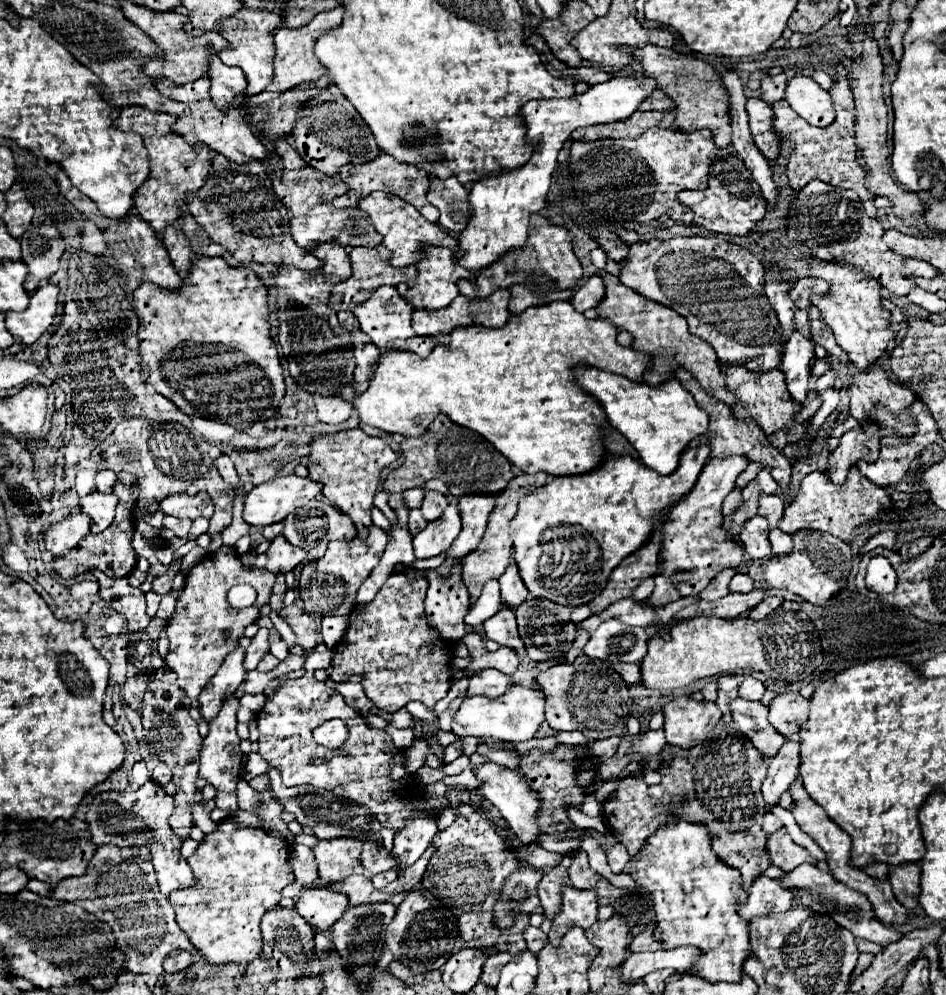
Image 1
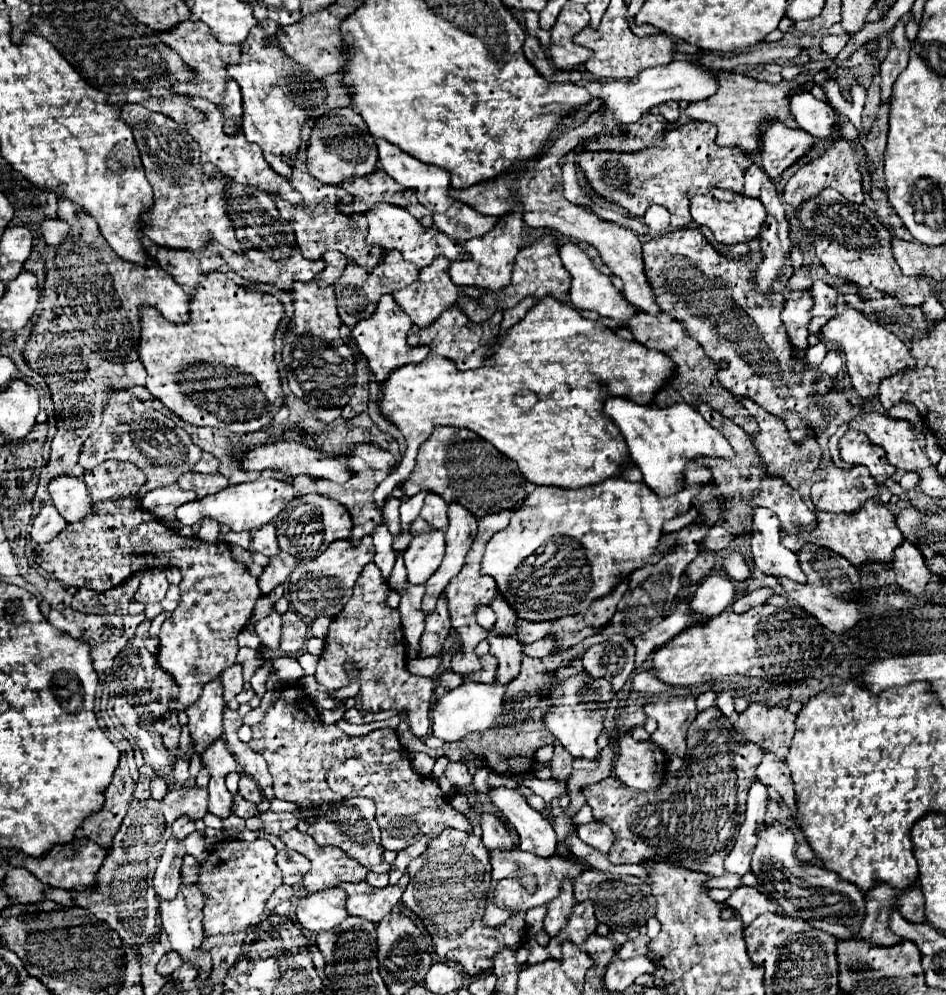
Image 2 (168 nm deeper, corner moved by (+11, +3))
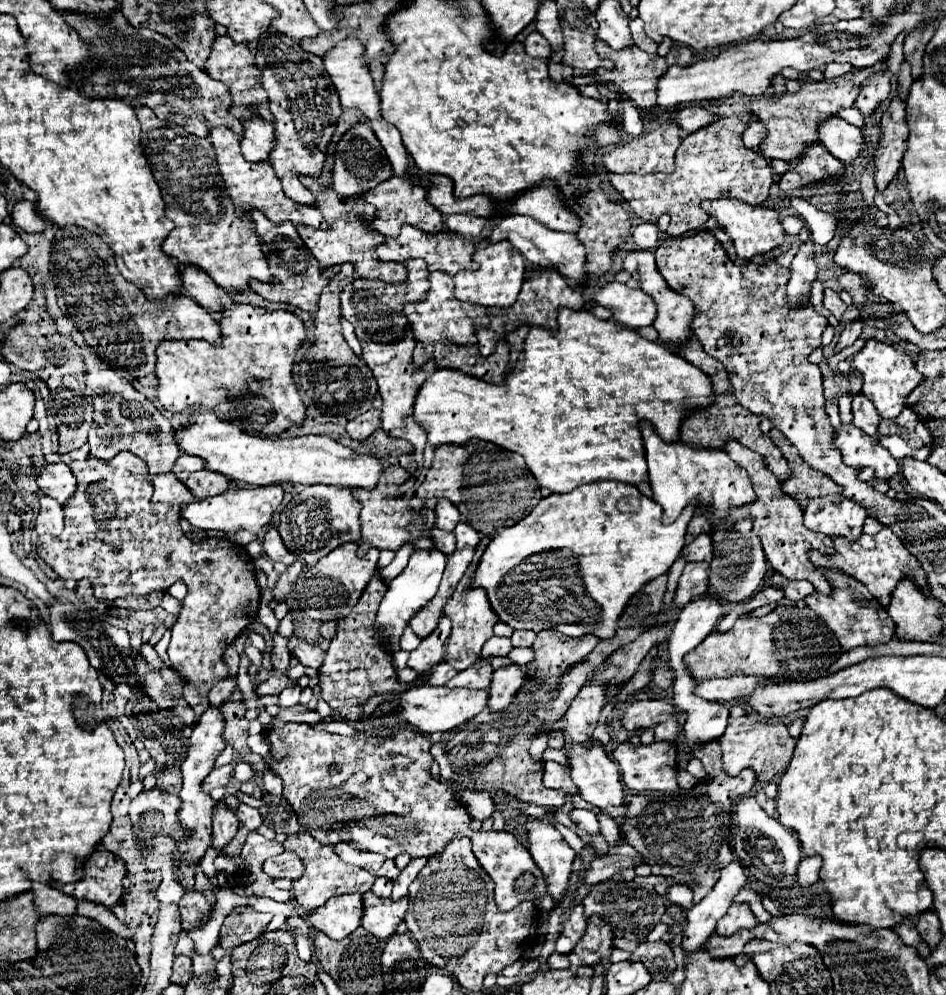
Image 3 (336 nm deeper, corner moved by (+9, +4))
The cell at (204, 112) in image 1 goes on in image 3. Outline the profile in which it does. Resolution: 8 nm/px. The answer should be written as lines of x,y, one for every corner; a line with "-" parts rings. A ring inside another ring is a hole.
216,126
210,130
208,134
214,152
216,152
216,160
218,160
218,168
220,168
220,176
224,180
224,188
228,192
228,196
232,200
238,200
242,204
242,208
246,208
246,212
258,208
262,210
272,222
284,222
290,220
294,224
308,224
314,228
328,228
328,222
322,218
320,210
316,206
306,206
306,204
298,204
294,200
290,200
284,192
282,192
282,184
280,180
274,176
274,170
270,168
268,162
248,162
240,148
238,148
238,134
234,134
230,128
226,126

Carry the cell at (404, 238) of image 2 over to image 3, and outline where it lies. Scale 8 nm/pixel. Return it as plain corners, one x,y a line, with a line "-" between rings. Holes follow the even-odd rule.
404,224
400,230
400,236
386,238
386,242
376,248
376,254
378,254
378,260
388,260
388,262
406,262
408,258
422,258
428,264
428,272
442,270
454,276
456,272
472,266
474,250
476,246
474,246
474,240
470,238
454,236
452,232
436,232
436,234
422,232
410,224

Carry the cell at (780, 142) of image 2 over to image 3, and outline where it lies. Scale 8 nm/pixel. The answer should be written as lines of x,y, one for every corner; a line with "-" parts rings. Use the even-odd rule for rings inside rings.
812,142
796,160
790,162
790,170
782,174
778,186
788,192
828,176
840,176
842,172
840,160
834,158
820,142

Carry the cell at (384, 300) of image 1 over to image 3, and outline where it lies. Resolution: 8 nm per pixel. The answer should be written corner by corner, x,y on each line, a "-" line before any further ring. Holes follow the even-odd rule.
406,324
402,338
390,342
390,344
380,344
380,342
362,342
362,358
366,360
368,368
372,370
376,382
378,382
378,392
382,396
382,428
390,434
390,436
398,436
408,440
414,446
414,456
416,459
416,474
419,475
424,468
424,446
426,446
426,434
422,434
422,428
418,428
418,424
414,424
412,418
412,404
414,404
414,392
418,392
422,380
426,376
430,376
430,372
434,370
434,360
428,360
422,368
416,366
412,362
412,350
416,346
416,338
414,338
414,330
412,324

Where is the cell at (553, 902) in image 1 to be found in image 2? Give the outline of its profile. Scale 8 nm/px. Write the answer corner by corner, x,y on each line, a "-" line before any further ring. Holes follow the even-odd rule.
564,881
562,885
562,893
548,903
548,915
544,919
544,931
550,937
556,937
556,933
568,925
568,917
572,915
572,905
576,905
574,899
574,889
572,889
572,881

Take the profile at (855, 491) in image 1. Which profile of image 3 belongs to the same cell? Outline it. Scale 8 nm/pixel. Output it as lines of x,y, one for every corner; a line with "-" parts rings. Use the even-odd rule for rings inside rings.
882,526
882,530
878,534
862,534
858,540
848,540
846,536
834,536
834,554
822,554
818,550
810,550
810,560
814,566
818,568
840,568
842,572
854,576
856,580
860,580
862,584
868,586
870,594
886,608
890,602
890,594
896,588
898,580
904,576
910,576
916,580
916,584
928,592
928,582
926,582
926,574
920,566
920,562
916,560
916,556
912,556
906,546
902,544
902,540
892,532
890,526

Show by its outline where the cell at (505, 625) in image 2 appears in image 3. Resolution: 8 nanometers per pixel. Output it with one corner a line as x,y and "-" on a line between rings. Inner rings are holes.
494,636
490,638
484,648
482,648
482,658
488,658
488,656
508,656
508,652
512,650
512,640
510,638
502,638
502,636

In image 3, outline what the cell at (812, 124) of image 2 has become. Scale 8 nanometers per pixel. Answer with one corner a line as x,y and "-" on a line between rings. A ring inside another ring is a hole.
828,116
818,124
818,140
832,156
842,162
852,162
862,148
860,128
848,124
838,116

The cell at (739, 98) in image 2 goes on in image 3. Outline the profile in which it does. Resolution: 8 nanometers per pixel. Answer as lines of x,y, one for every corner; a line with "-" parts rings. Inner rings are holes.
862,72
847,73
836,80
828,82
802,82
798,92
784,92
780,96
758,96
746,104
746,112
754,114
764,126
766,126
766,136
760,144
760,152
766,158
780,158
780,160
794,160
796,156
802,154
806,144
816,142
816,126
820,120
826,116
834,116
838,108
848,108
854,104
858,96
858,88
862,86

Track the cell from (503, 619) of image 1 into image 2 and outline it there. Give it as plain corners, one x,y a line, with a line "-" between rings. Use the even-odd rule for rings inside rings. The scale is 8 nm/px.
488,631
488,643
490,643
490,653
498,659
496,683
506,685
520,673
522,645
514,637
498,637
492,631

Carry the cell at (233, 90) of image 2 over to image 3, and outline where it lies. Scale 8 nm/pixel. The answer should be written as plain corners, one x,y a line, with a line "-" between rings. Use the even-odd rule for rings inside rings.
252,116
242,120
244,134
240,140
240,148
246,160
260,162
268,158
270,152
270,136
274,136
270,122
266,122
262,116

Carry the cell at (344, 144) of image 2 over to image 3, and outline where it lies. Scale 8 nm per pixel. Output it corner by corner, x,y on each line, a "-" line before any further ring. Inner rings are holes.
356,122
352,128
342,136
342,140
336,144
336,160
332,168
332,190
336,190
340,196
360,196
362,192
374,188
382,180
392,176
390,162
386,162
386,154
374,136
368,122

